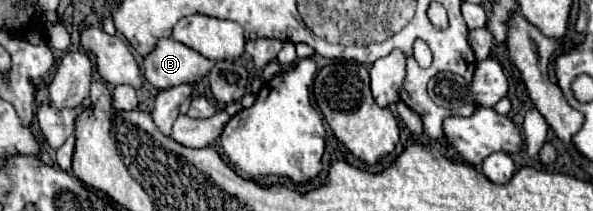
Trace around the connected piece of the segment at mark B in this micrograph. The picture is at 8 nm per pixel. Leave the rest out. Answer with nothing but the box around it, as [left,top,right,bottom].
[144,39,213,89]

